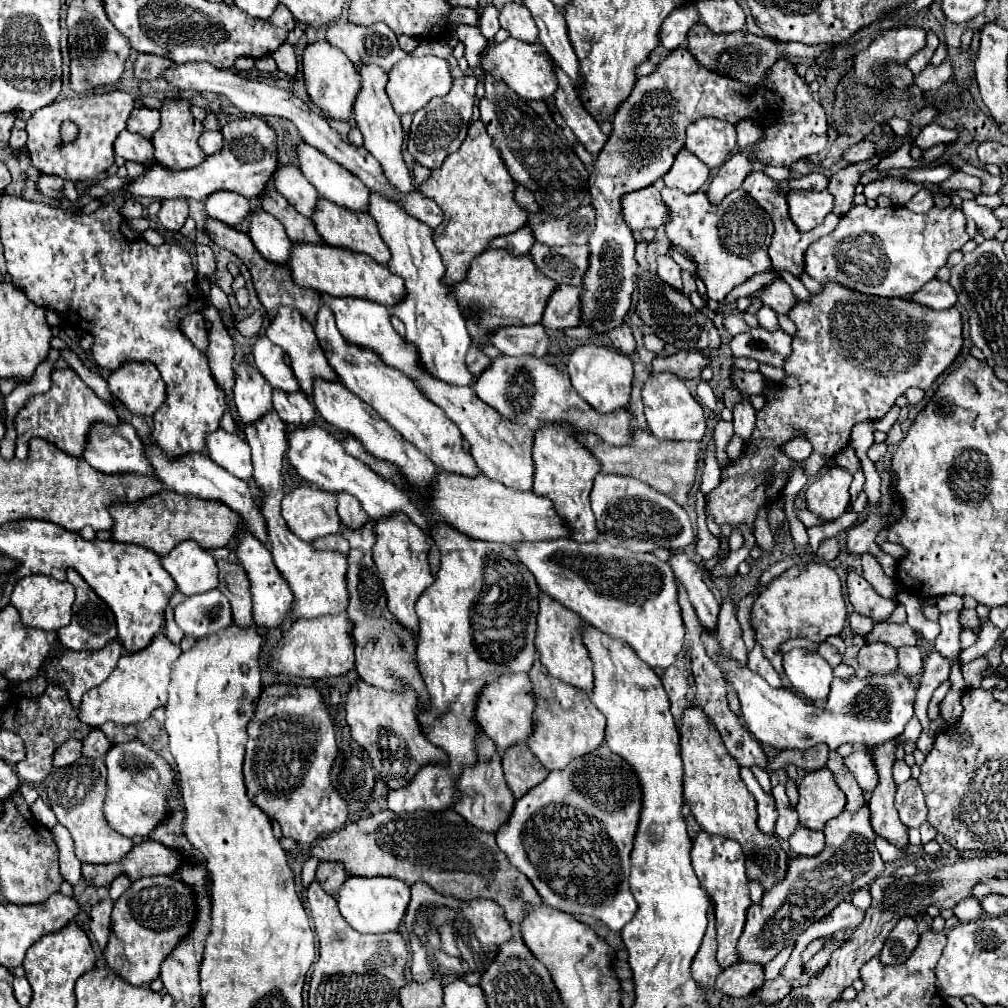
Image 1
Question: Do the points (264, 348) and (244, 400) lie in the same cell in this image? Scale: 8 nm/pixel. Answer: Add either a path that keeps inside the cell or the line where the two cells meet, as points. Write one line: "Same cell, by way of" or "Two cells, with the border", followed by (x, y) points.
Two cells, with the border (250, 358), (252, 363), (254, 363), (254, 365), (257, 367), (257, 370), (269, 381), (269, 384), (271, 384), (271, 386), (274, 389)

